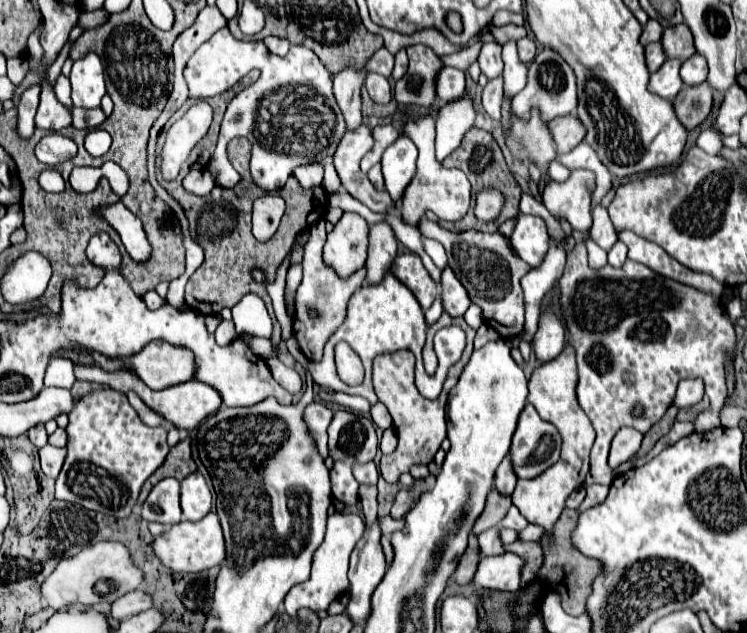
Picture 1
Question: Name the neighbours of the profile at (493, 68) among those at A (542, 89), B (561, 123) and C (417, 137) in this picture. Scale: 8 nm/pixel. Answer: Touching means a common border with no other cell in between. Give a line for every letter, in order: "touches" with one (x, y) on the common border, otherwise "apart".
A: apart
B: apart
C: apart

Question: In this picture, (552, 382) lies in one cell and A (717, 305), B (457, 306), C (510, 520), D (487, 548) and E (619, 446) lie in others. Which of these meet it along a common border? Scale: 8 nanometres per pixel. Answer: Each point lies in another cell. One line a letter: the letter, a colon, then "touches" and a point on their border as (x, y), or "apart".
A: touches (582, 410)
B: apart
C: touches (518, 510)
D: touches (487, 528)
E: apart

